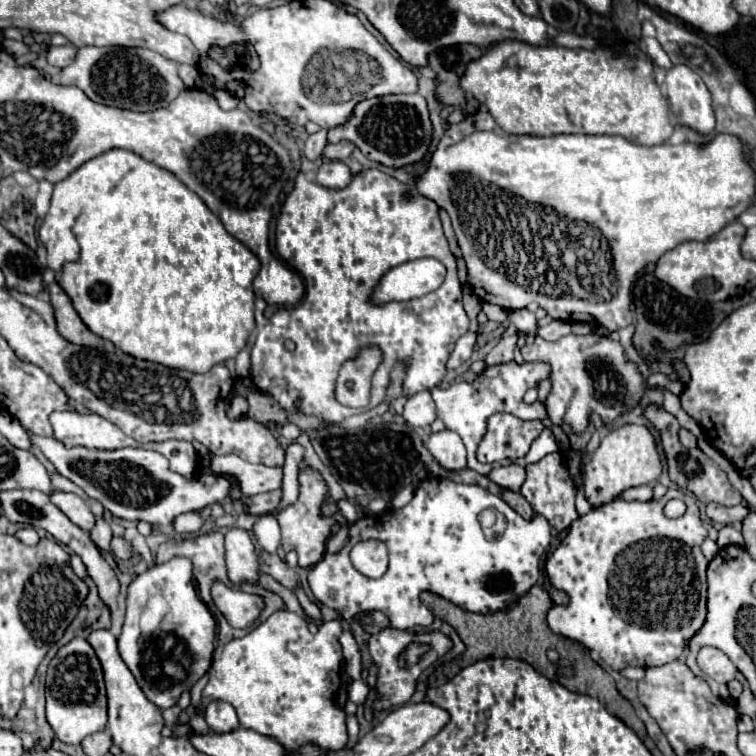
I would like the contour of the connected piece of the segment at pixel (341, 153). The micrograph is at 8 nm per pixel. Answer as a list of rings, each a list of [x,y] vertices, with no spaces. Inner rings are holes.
[[[339,141],[339,143],[327,143],[325,145],[325,149],[323,149],[323,155],[327,157],[327,159],[345,159],[345,157],[349,157],[351,155],[351,151],[353,151],[355,147],[353,147],[353,143],[349,143],[349,141]]]

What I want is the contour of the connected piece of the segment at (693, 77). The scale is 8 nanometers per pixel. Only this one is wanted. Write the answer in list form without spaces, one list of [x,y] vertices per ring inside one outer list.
[[[675,65],[665,77],[665,95],[671,115],[701,135],[709,135],[715,127],[711,93],[701,77],[685,65]]]

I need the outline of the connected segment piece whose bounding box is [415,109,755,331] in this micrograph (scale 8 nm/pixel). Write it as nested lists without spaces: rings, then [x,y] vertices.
[[[479,109],[477,113],[473,113],[473,115],[467,115],[465,117],[465,121],[461,121],[461,123],[457,123],[457,125],[449,125],[449,129],[443,133],[443,137],[441,137],[441,141],[437,147],[447,147],[445,149],[445,157],[443,157],[443,161],[441,161],[441,165],[439,167],[435,167],[435,163],[433,163],[433,155],[431,155],[431,161],[427,163],[427,169],[425,169],[425,173],[421,173],[419,177],[417,177],[417,181],[415,181],[415,187],[417,187],[417,193],[419,195],[425,195],[427,199],[431,199],[431,201],[435,201],[441,209],[445,209],[447,211],[447,215],[449,215],[449,219],[451,219],[451,225],[453,225],[453,231],[455,231],[455,237],[457,237],[457,243],[459,243],[459,249],[461,249],[461,253],[463,253],[463,257],[465,257],[465,263],[467,263],[467,281],[469,281],[469,287],[473,289],[473,295],[477,295],[481,301],[485,301],[485,303],[493,303],[493,305],[499,305],[499,307],[503,307],[503,309],[507,309],[507,311],[515,311],[515,309],[523,309],[523,307],[527,307],[529,303],[539,303],[547,313],[549,313],[549,317],[553,317],[553,319],[561,319],[561,321],[567,321],[567,323],[575,323],[575,321],[597,321],[599,325],[603,325],[605,329],[609,329],[609,331],[617,331],[617,329],[621,329],[621,327],[627,327],[627,325],[631,325],[631,317],[629,317],[629,305],[631,305],[631,285],[633,285],[633,281],[635,281],[635,277],[637,277],[637,273],[639,271],[643,271],[643,267],[647,265],[647,263],[655,263],[665,251],[669,251],[669,249],[673,249],[673,247],[677,247],[679,243],[683,243],[683,241],[705,241],[705,239],[709,239],[711,235],[715,235],[717,231],[721,231],[721,227],[725,227],[727,223],[731,223],[731,221],[735,221],[737,219],[737,215],[739,213],[743,213],[751,203],[753,203],[753,195],[755,195],[755,175],[753,175],[753,169],[751,169],[751,165],[743,159],[743,151],[741,151],[741,141],[737,139],[737,137],[733,137],[733,135],[717,135],[709,145],[705,145],[705,147],[697,147],[697,145],[693,145],[693,143],[681,143],[681,145],[657,145],[657,147],[643,147],[643,145],[635,145],[635,143],[631,143],[631,141],[627,141],[625,137],[619,137],[619,135],[553,135],[553,137],[533,137],[533,135],[508,135],[503,132],[495,123],[495,120],[491,115],[489,115],[489,111],[487,109]]]

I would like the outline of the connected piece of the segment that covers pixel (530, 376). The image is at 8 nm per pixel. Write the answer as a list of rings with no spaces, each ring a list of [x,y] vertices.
[[[509,361],[509,363],[499,363],[493,367],[487,367],[473,383],[453,383],[447,389],[435,387],[433,401],[439,405],[439,419],[445,423],[447,429],[455,431],[461,435],[465,447],[467,447],[467,467],[477,471],[477,473],[489,473],[491,469],[507,465],[510,460],[505,459],[496,463],[479,463],[477,461],[477,447],[481,443],[481,435],[487,431],[487,419],[493,413],[511,413],[519,419],[545,419],[545,405],[539,401],[535,405],[525,405],[523,395],[527,389],[537,389],[537,383],[543,379],[549,379],[551,375],[551,365],[545,361]]]

